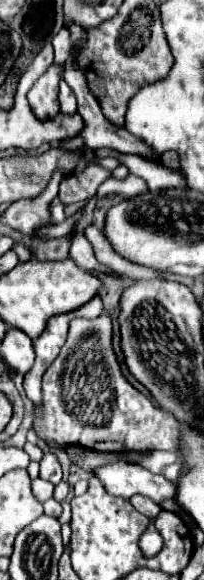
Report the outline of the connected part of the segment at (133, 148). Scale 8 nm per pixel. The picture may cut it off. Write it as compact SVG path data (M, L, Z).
M71 24L69 26L69 32L71 32L71 56L67 58L65 62L65 82L71 86L71 90L75 92L77 96L77 106L79 106L79 116L83 118L85 126L83 130L77 134L79 138L83 138L83 142L89 146L89 148L109 148L109 150L117 150L117 152L123 152L123 154L139 154L139 156L145 156L149 160L159 160L157 154L153 154L141 140L135 140L135 136L131 136L125 128L115 128L111 122L105 120L101 108L99 108L99 102L95 100L95 96L91 94L89 86L87 86L87 80L85 80L85 74L79 70L79 54L81 54L81 48L83 44L87 42L87 30L81 26L81 24Z

